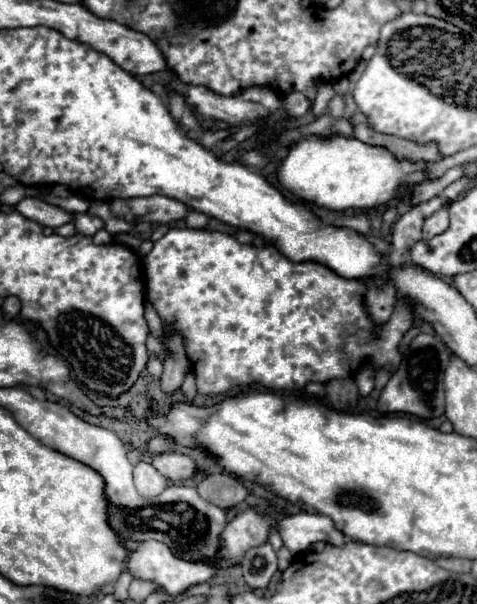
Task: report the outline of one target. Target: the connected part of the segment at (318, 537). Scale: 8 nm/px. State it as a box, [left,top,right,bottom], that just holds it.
[278,512,346,554]

